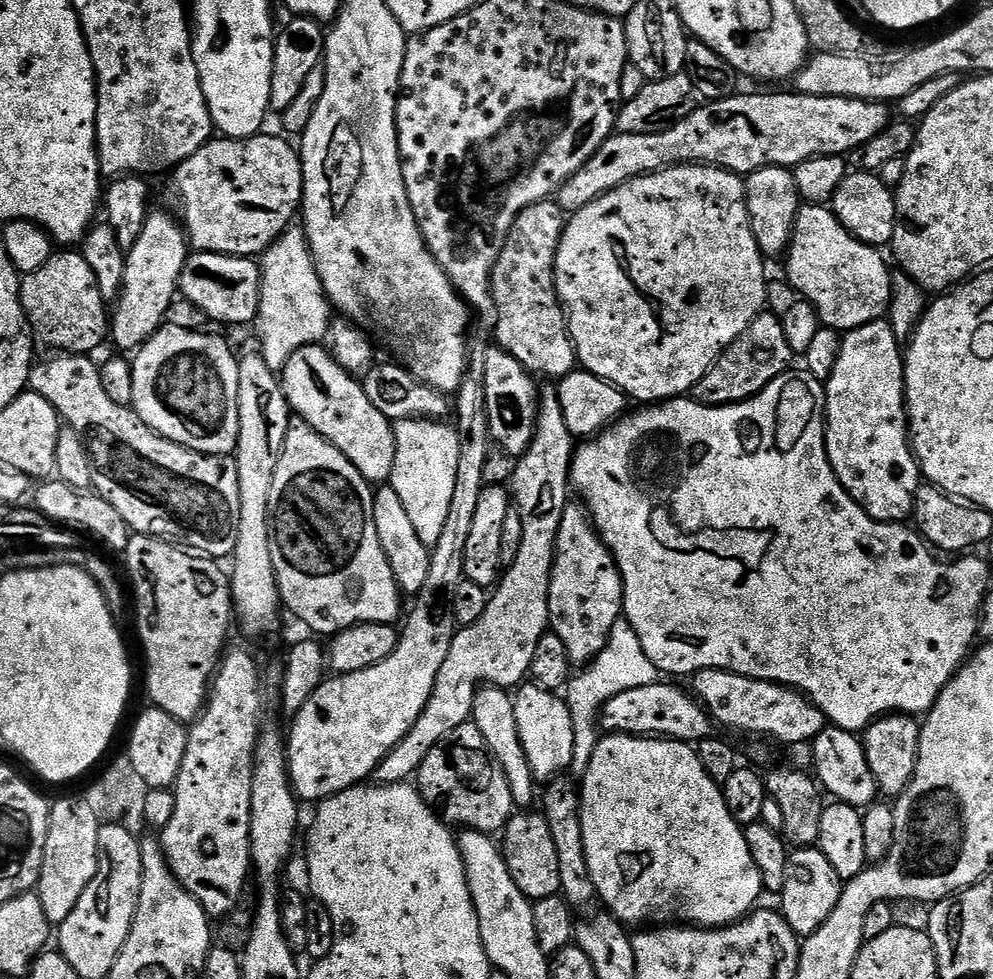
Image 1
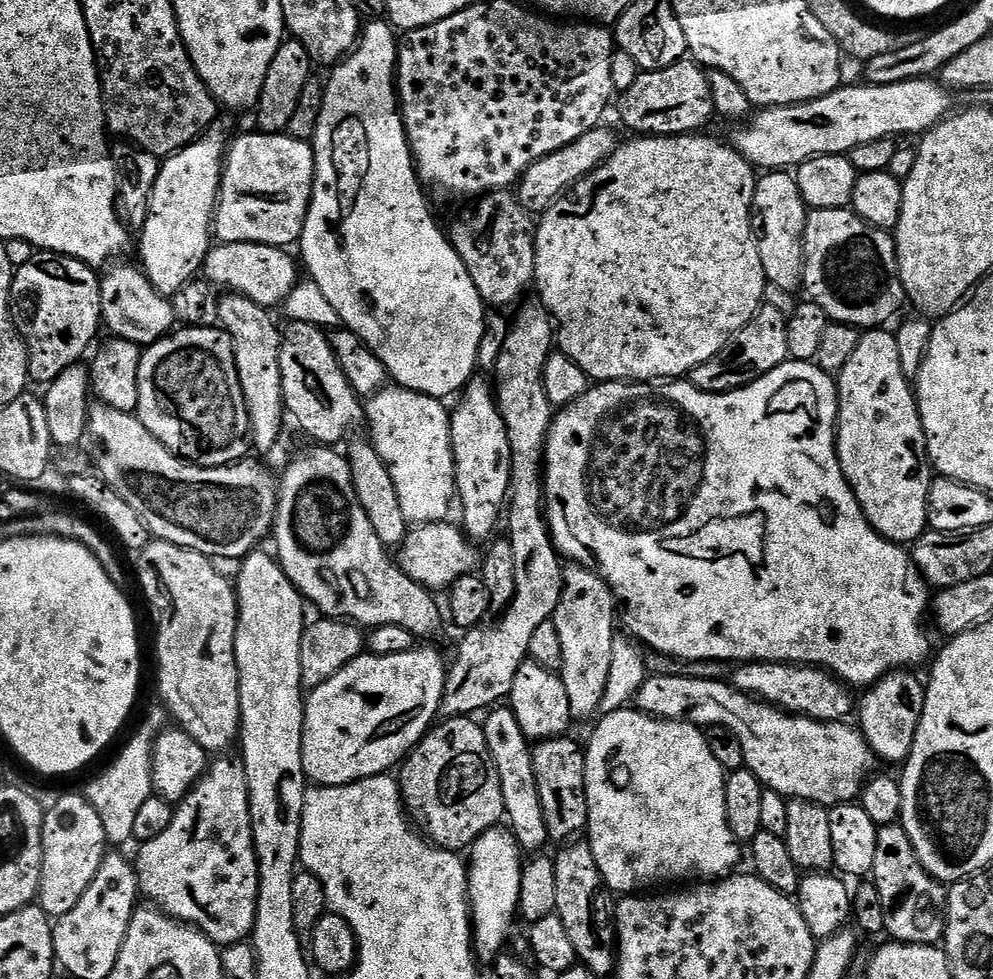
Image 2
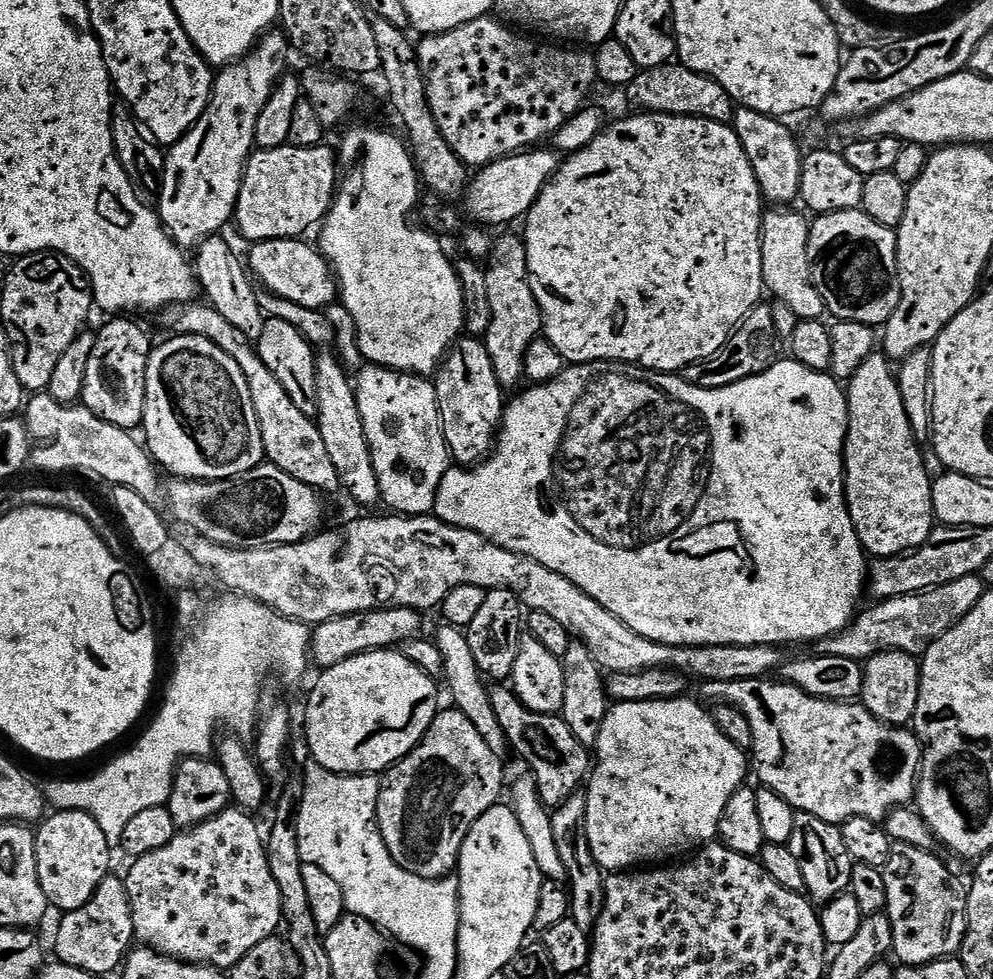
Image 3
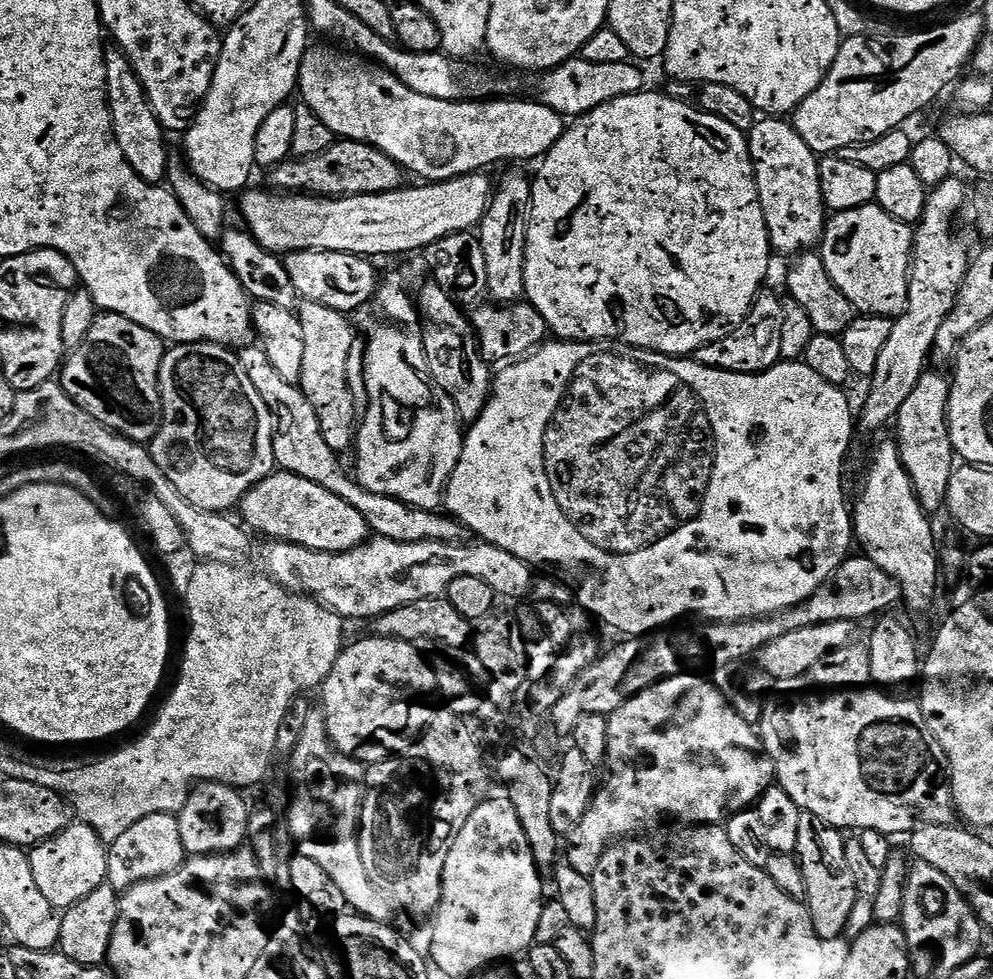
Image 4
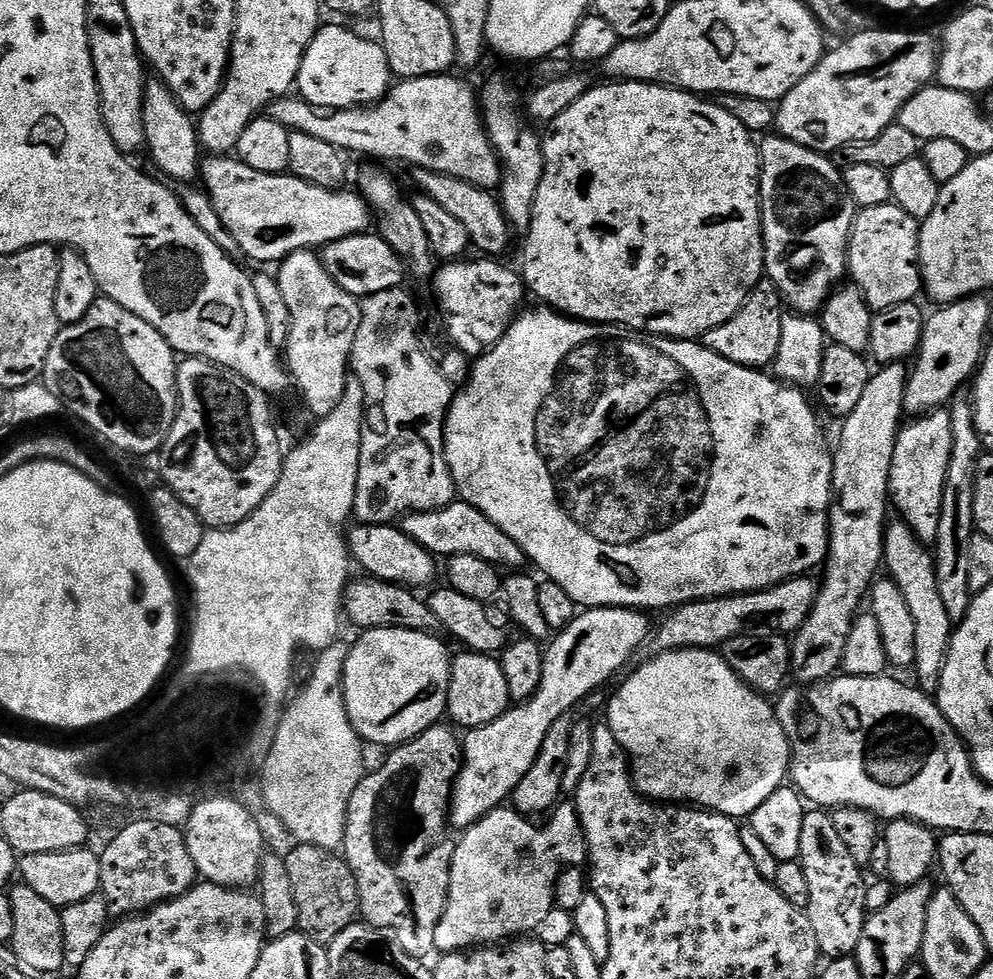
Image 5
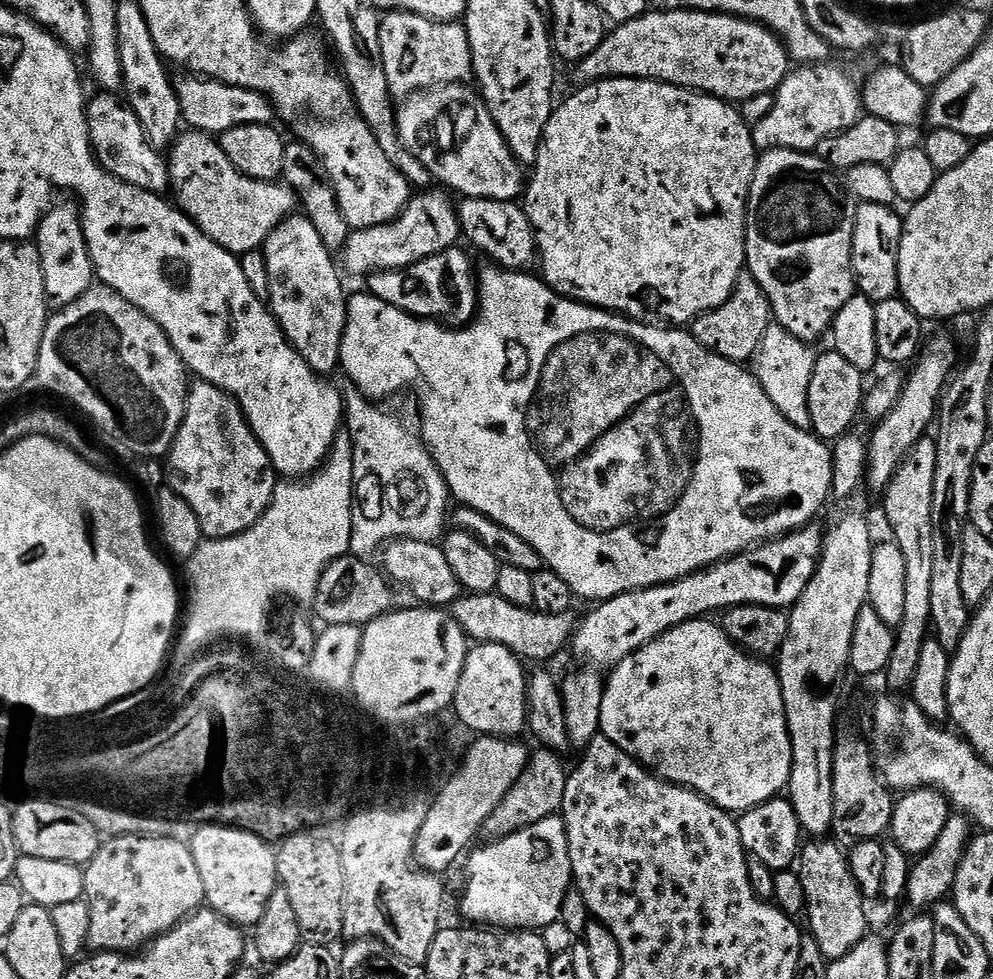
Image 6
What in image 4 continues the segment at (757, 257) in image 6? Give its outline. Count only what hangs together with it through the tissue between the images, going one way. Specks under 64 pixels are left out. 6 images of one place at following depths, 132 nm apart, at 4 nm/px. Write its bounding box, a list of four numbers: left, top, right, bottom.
[747,118,826,258]

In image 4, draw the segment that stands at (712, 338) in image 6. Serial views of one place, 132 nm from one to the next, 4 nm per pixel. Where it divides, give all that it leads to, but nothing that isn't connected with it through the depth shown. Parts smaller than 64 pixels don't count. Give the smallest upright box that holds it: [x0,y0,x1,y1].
[694,291,784,374]

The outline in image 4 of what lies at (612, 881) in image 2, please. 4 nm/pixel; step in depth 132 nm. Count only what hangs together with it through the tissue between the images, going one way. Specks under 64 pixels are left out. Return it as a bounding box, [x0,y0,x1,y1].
[570,674,774,874]

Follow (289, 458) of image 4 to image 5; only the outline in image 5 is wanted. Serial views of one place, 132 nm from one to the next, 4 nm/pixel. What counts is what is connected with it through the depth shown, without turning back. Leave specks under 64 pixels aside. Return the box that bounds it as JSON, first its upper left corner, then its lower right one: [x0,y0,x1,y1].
[400,500,526,570]

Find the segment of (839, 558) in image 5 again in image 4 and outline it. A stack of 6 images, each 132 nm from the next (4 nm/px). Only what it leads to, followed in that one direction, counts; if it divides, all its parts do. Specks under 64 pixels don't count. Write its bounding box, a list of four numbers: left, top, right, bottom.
[858,178,970,432]

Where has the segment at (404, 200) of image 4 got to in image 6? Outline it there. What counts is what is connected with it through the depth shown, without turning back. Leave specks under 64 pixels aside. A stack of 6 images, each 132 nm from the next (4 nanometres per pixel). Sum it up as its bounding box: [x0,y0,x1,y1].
[170,131,298,254]

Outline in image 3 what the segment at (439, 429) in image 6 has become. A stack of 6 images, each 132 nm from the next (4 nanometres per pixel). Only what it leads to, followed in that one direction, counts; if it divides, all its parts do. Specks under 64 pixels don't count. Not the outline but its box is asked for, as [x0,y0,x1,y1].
[435,358,870,648]

